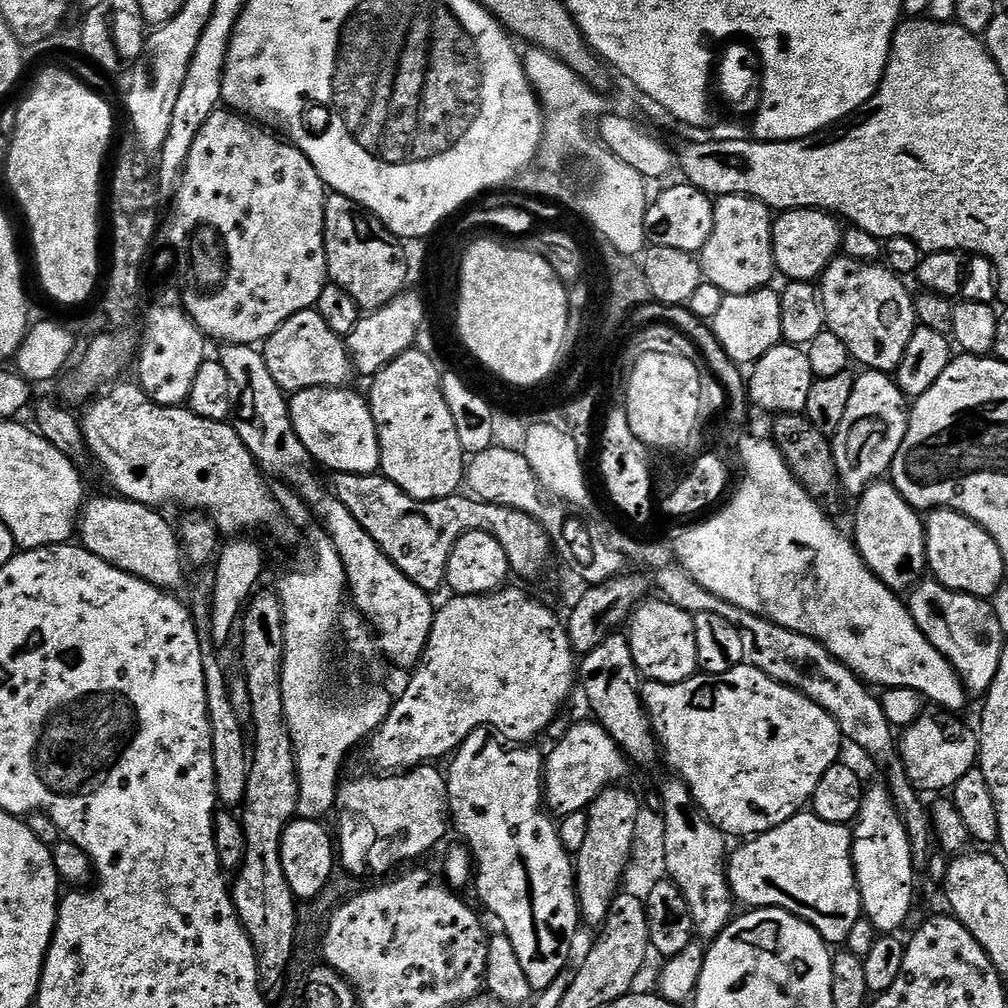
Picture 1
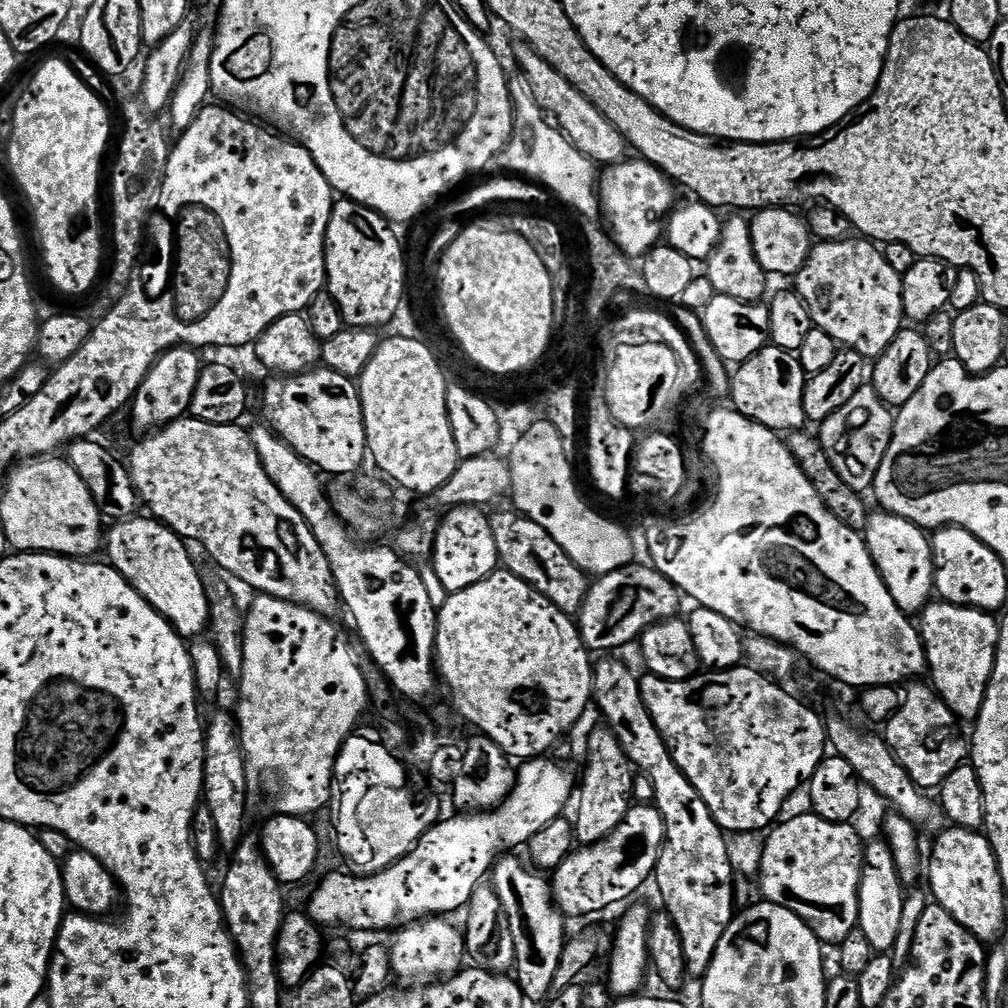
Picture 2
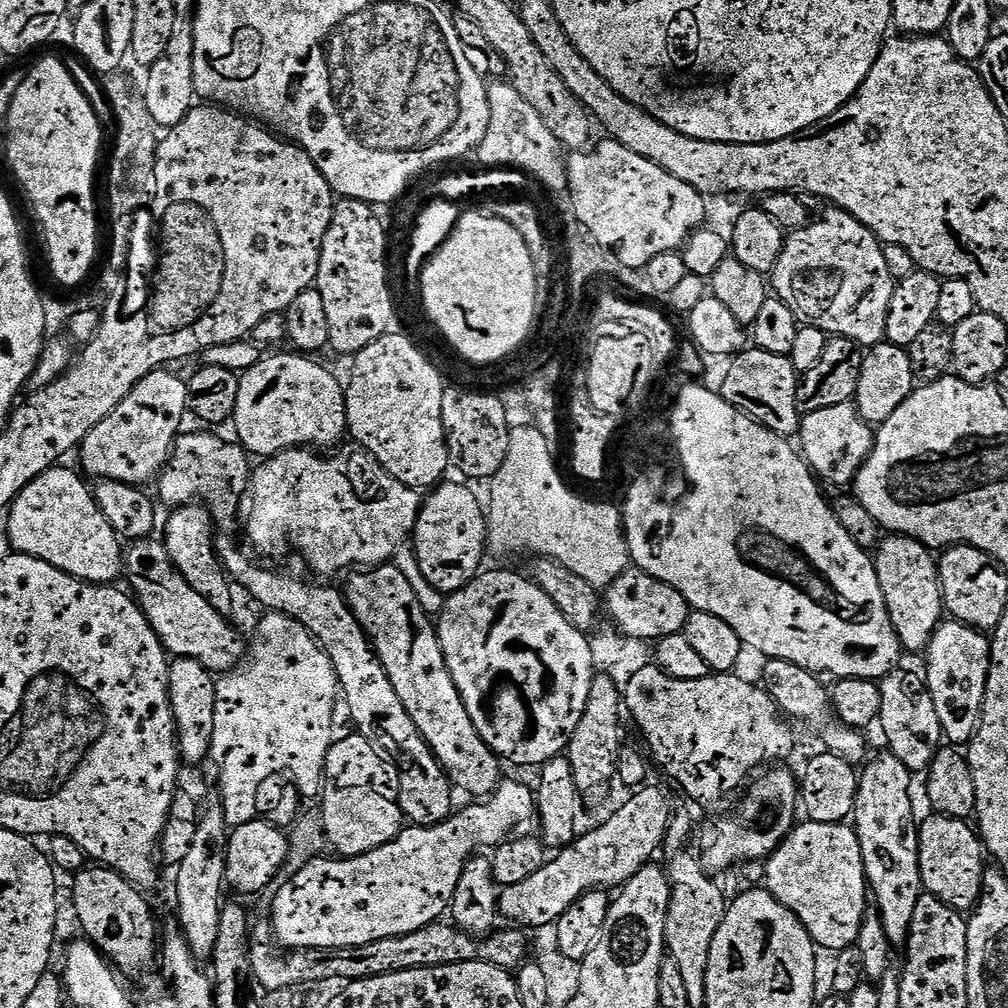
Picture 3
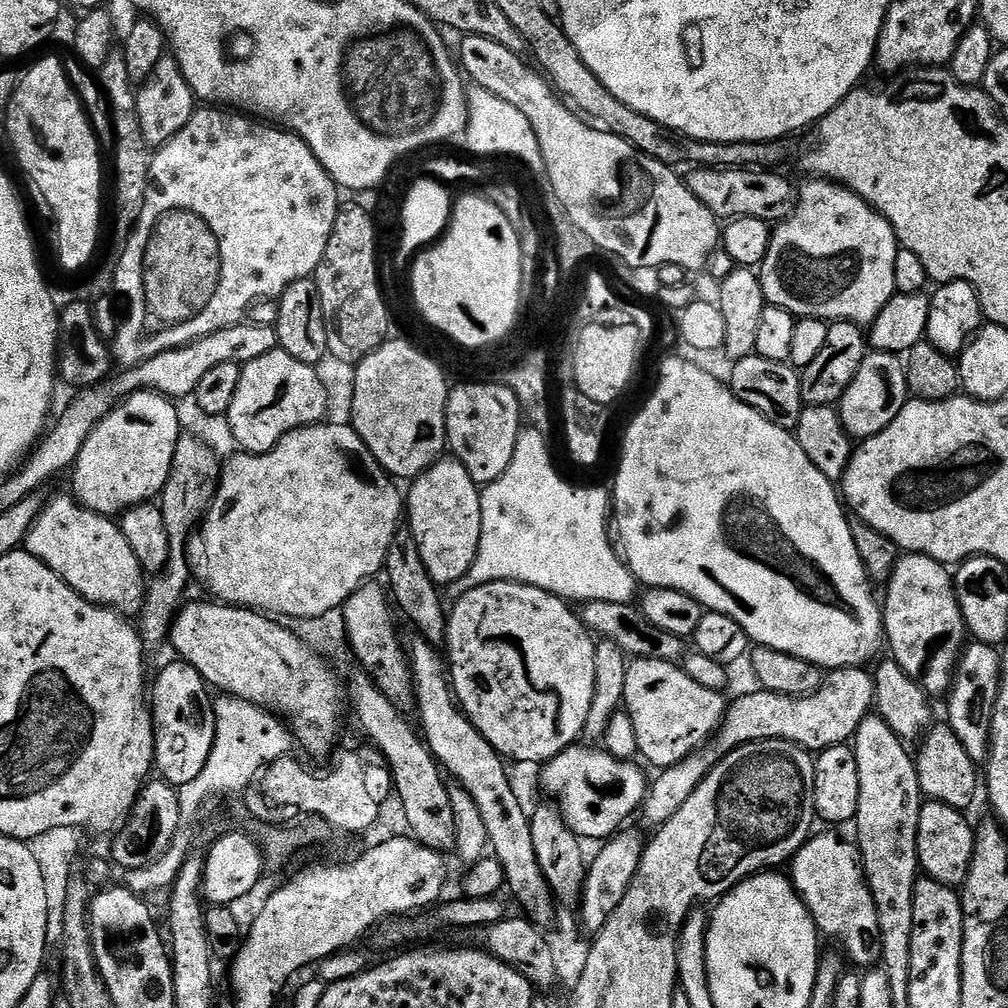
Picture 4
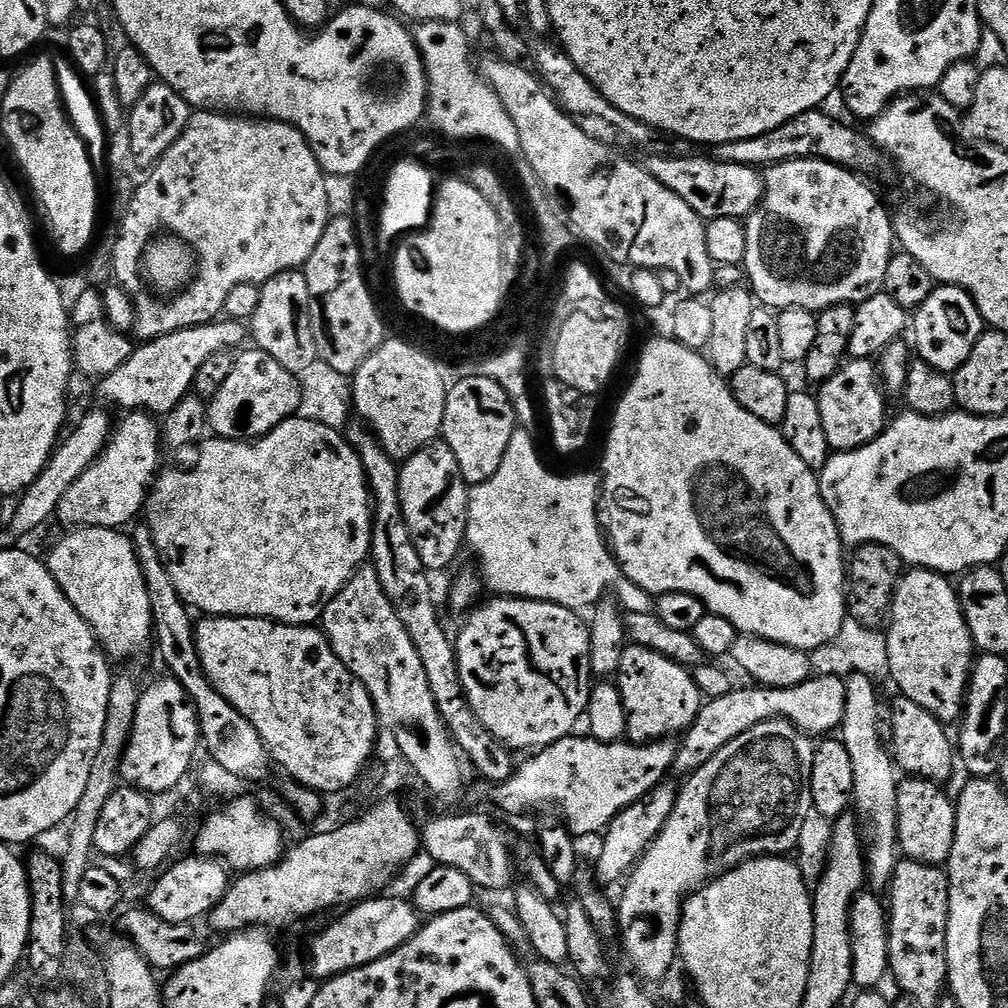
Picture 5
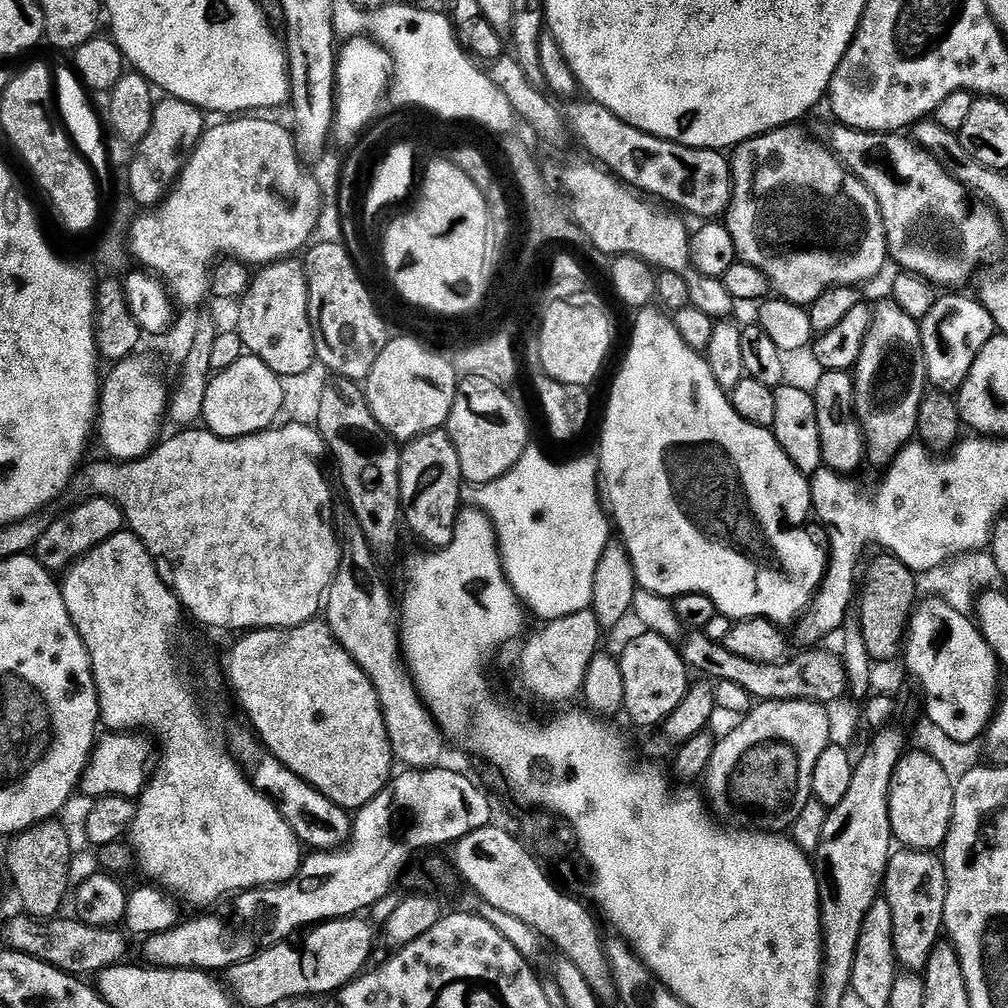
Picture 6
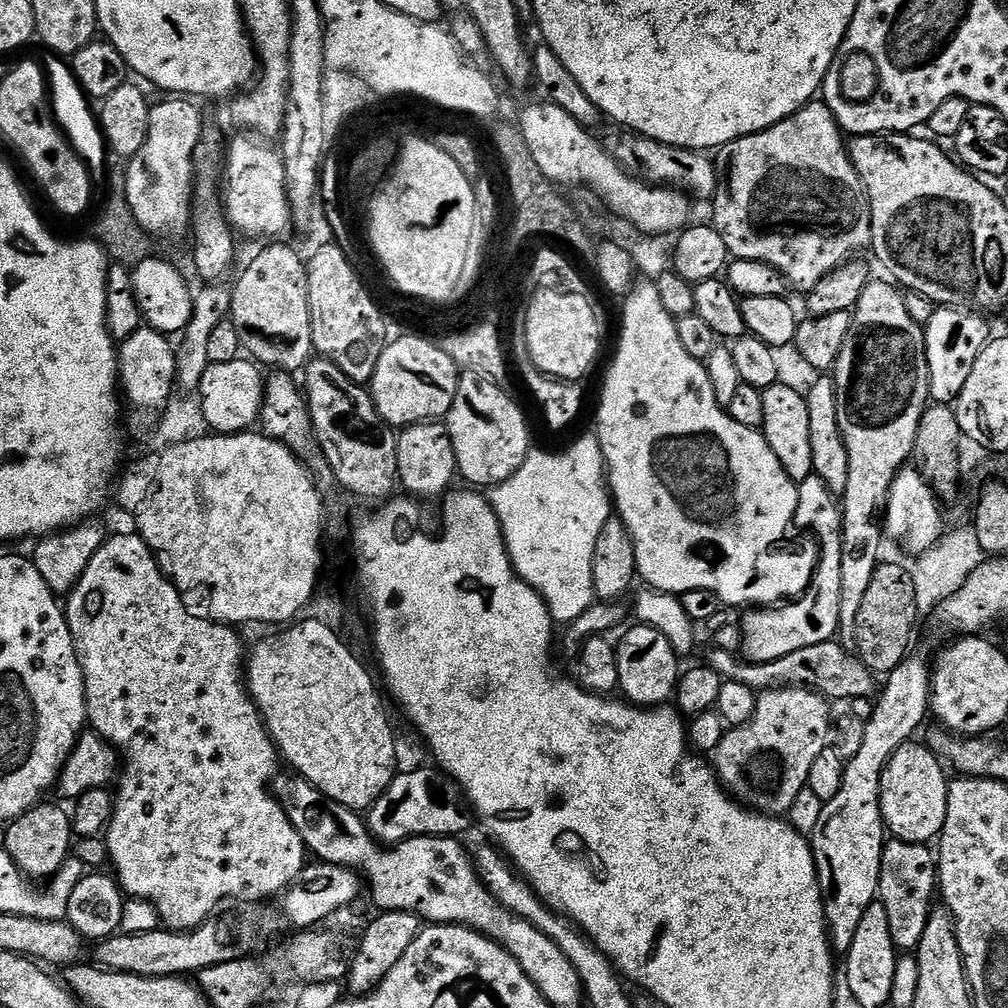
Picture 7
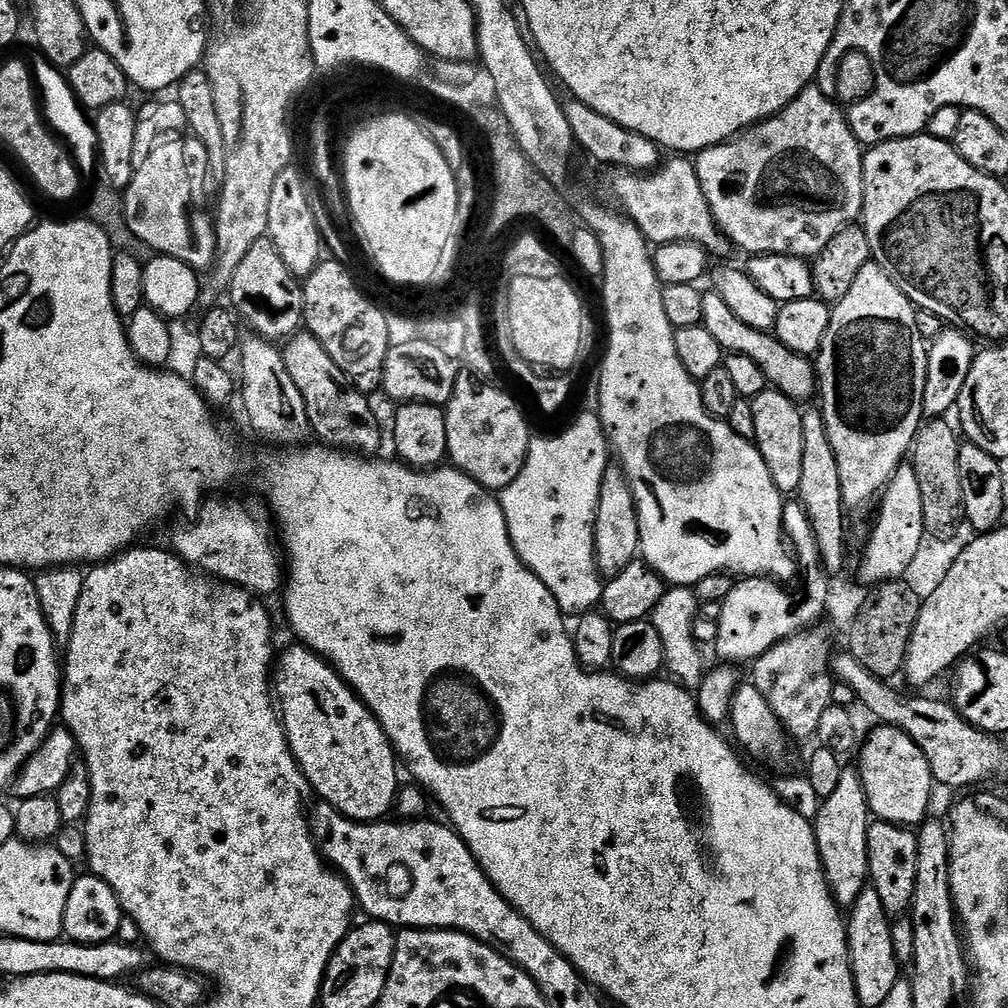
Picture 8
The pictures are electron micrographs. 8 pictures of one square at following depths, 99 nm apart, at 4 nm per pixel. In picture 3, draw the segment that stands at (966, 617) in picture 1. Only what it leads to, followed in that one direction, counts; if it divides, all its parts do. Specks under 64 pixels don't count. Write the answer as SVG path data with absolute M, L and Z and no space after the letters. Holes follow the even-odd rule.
M948 618L932 636L932 641L927 646L927 656L928 689L932 692L944 735L949 741L953 740L953 745L967 745L976 737L984 713L988 675L992 669L992 641L981 629Z

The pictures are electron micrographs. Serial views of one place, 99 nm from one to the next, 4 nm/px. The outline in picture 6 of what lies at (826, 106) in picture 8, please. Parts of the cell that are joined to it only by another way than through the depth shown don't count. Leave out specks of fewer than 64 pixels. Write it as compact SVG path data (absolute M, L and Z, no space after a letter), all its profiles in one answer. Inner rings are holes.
M776 128L731 149L734 195L726 223L734 238L737 257L760 271L779 299L810 306L826 290L861 286L874 279L890 257L882 214L872 191L823 143L807 144L798 129Z

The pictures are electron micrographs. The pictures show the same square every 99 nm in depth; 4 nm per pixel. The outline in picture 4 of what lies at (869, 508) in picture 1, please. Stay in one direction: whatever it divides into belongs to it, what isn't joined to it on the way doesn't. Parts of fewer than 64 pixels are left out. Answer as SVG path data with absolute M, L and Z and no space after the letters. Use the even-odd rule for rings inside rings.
M913 552L897 559L886 587L888 593L882 596L882 615L891 659L916 680L925 693L947 693L966 644L964 615L956 601L953 573L934 558Z

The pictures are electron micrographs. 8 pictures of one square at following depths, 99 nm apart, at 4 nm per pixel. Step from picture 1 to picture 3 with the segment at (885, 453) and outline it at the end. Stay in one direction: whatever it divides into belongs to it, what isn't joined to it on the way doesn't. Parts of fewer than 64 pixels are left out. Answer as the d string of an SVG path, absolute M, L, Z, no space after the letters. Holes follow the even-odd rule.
M849 402L807 413L800 421L799 440L799 451L808 467L821 481L851 485L872 453L874 428L864 421L855 403Z

